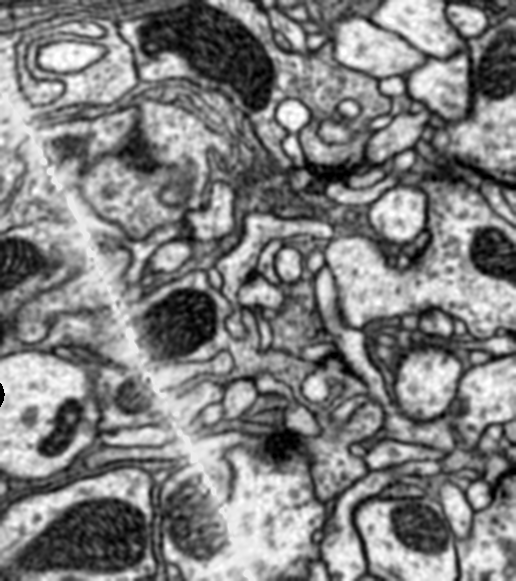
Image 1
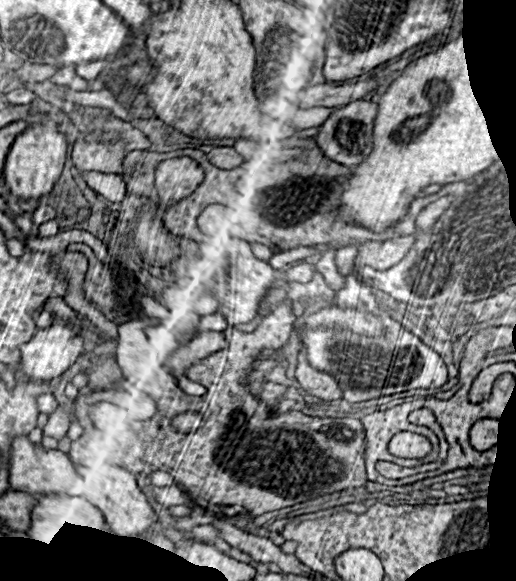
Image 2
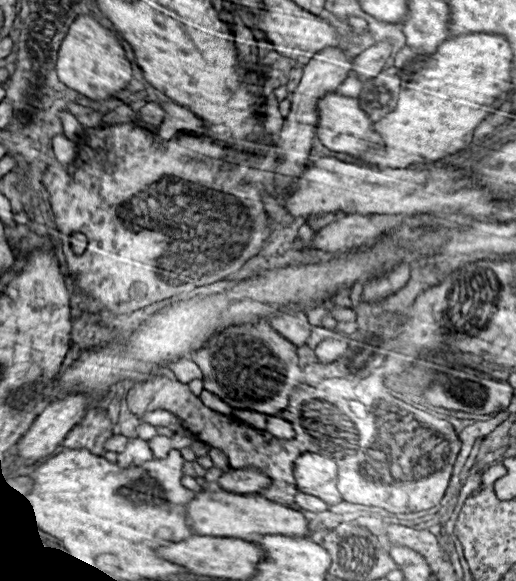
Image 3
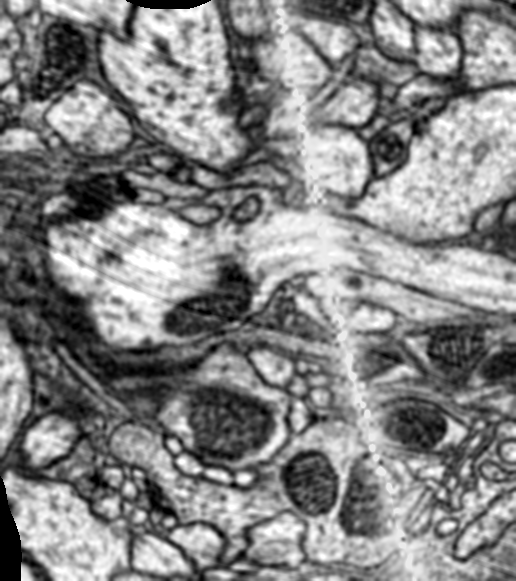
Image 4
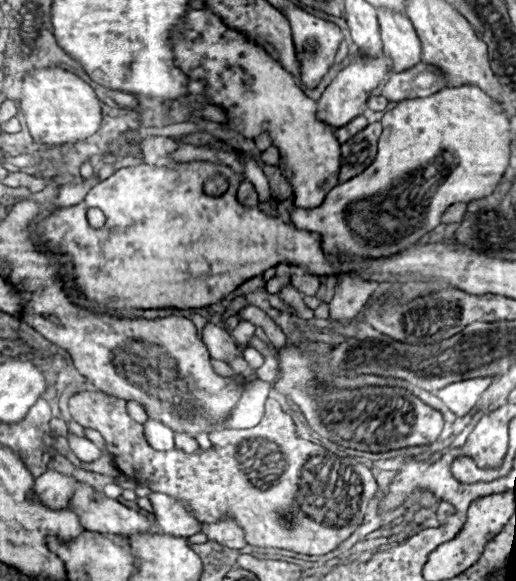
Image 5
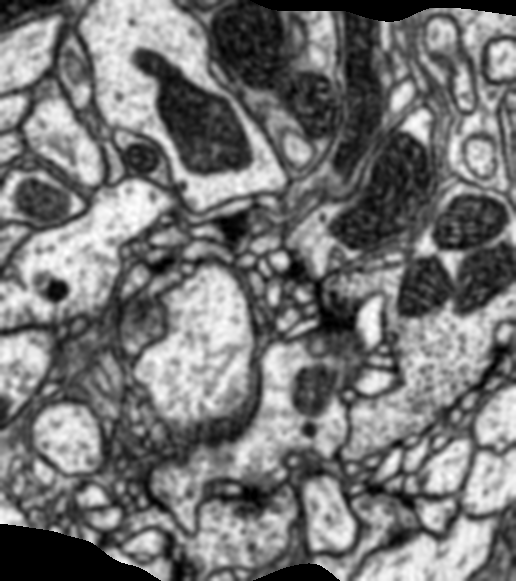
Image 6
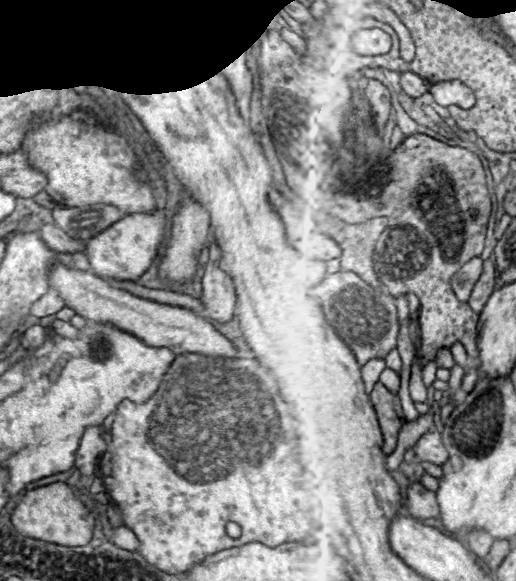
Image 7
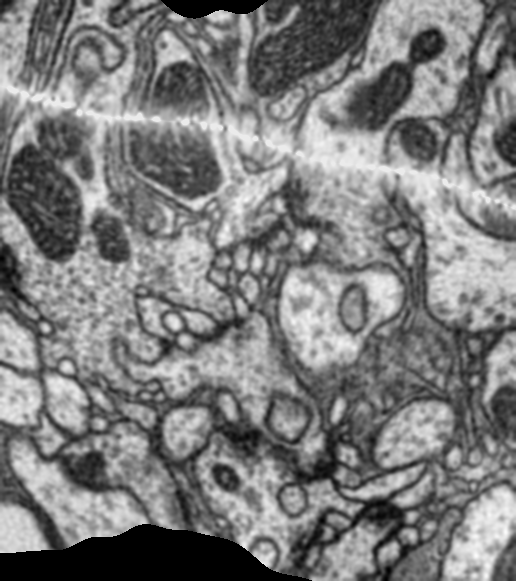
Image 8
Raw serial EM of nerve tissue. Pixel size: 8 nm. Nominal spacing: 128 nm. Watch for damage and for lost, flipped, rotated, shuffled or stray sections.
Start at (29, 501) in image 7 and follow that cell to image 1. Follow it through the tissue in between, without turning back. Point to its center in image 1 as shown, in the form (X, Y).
(427, 378)

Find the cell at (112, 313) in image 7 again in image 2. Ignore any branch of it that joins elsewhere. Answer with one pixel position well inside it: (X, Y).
(375, 17)

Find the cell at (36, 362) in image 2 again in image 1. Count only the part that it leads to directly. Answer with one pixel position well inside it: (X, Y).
(398, 214)

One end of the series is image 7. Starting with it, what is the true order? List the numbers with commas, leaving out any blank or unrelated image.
7, 3, 4, 5, 6, 8, 2, 1

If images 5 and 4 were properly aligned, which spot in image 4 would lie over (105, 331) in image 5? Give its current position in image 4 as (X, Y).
(148, 363)

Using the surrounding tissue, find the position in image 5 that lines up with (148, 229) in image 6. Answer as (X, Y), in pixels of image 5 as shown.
(287, 172)

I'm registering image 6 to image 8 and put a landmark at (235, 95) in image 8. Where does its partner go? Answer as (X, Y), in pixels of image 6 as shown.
(348, 146)

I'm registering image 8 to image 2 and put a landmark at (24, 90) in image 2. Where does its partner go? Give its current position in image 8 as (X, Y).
(461, 438)

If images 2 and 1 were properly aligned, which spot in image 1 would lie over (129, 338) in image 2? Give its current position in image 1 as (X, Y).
(337, 219)

